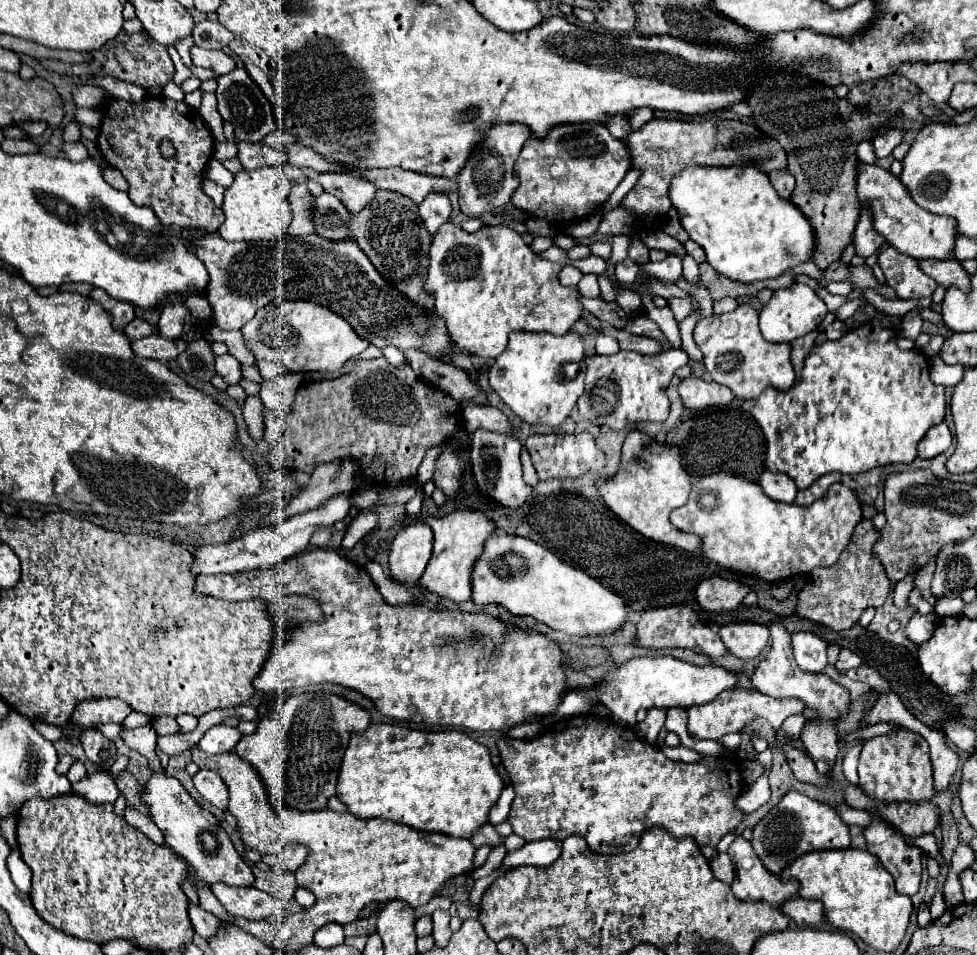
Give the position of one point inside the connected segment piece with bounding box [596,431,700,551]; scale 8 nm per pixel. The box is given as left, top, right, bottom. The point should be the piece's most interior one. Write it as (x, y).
(652, 482)

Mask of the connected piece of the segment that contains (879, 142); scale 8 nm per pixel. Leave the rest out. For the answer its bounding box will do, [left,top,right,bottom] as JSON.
[872,129,904,159]

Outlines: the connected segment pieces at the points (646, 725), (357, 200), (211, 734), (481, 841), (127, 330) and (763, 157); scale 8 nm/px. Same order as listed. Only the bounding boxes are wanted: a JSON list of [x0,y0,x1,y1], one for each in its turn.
[[636,707,666,743],[330,173,378,213],[198,723,242,755],[470,825,504,847],[124,319,152,341],[622,119,788,225]]

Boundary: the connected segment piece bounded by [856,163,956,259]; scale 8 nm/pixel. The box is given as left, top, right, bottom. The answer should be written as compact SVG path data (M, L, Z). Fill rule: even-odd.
M858 163L856 197L860 207L870 209L874 229L900 253L910 255L914 259L954 259L952 247L956 241L956 227L954 227L956 221L944 215L924 211L916 203L912 203L908 189L890 171L878 165Z

